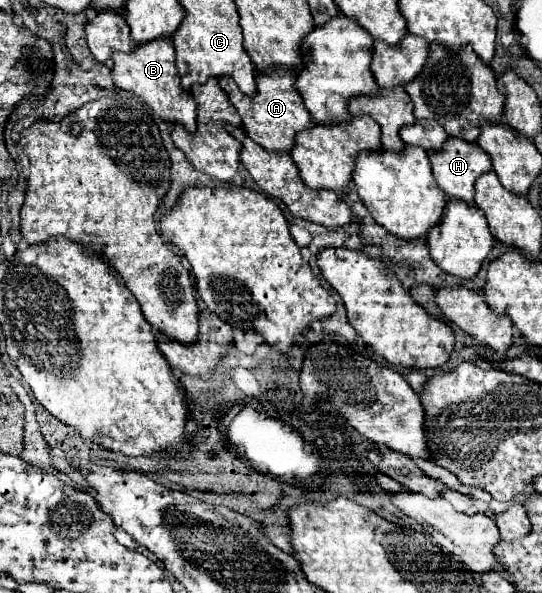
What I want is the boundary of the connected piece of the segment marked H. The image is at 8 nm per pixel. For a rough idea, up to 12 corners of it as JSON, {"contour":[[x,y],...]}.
{"contour":[[457,137],[431,151],[433,177],[451,199],[475,205],[473,185],[493,171],[477,143]]}

